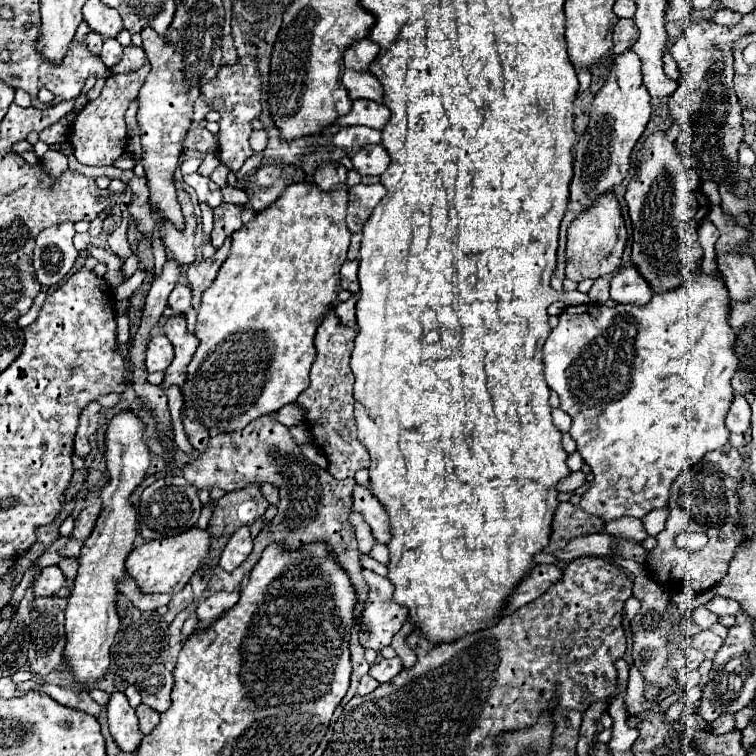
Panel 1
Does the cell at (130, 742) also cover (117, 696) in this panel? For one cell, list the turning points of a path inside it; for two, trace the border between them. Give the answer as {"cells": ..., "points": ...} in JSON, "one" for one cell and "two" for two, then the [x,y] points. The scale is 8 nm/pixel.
{"cells":"one","points":[[115,722]]}

